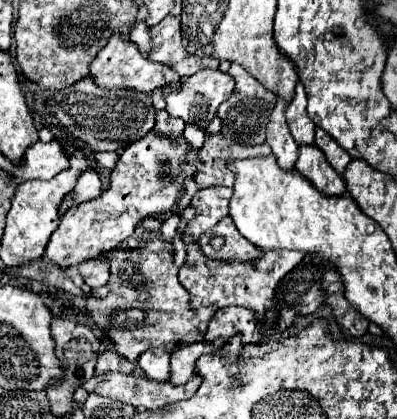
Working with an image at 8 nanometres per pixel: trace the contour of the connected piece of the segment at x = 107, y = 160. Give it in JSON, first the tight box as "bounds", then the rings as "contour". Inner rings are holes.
{"bounds":[94,152,119,170],"contour":[[[101,152],[94,154],[95,160],[103,167],[112,170],[119,158],[116,152]]]}

